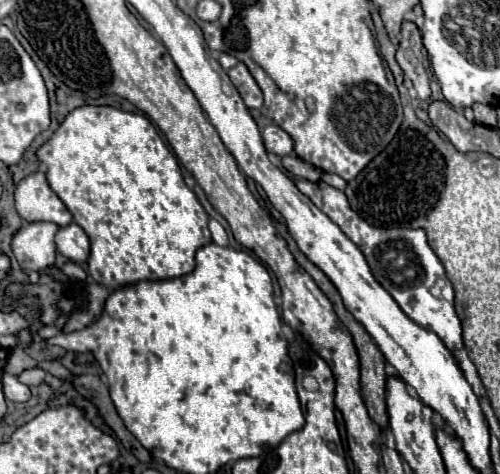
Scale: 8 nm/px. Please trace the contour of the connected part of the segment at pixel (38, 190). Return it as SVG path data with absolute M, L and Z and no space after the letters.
M36 171L34 175L22 179L16 187L16 211L28 223L50 221L58 227L72 223L72 215L60 197L46 183L46 175Z

